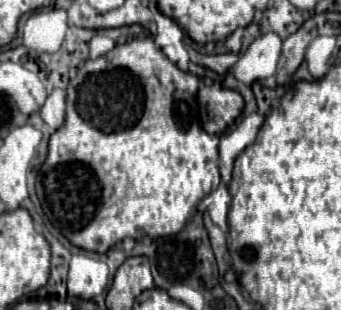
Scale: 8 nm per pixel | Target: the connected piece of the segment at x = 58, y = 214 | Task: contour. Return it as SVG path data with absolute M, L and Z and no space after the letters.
M135 38L129 44L117 44L109 54L105 54L97 60L87 60L79 68L77 76L69 82L69 88L67 88L67 120L57 132L51 134L47 160L43 162L43 166L39 168L39 174L37 174L37 196L39 196L41 208L43 208L45 216L51 220L51 224L73 246L103 254L109 248L113 248L117 242L123 242L125 238L133 238L133 240L141 240L145 236L163 238L163 236L181 232L183 226L187 224L187 220L193 216L197 204L203 200L203 196L207 196L209 192L218 187L221 182L217 163L219 160L219 154L217 154L219 136L207 134L201 128L199 108L197 108L197 84L199 84L197 76L193 76L189 72L181 72L159 48L155 48L153 38Z

